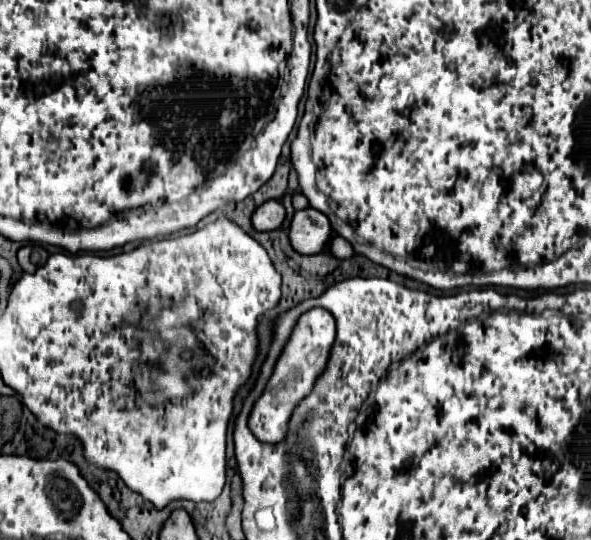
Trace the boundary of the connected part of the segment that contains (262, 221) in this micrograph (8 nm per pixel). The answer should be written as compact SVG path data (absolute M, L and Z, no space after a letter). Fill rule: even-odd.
M268 200L262 206L258 206L256 212L252 214L252 226L260 232L276 230L282 226L284 218L286 218L286 208L278 200Z

